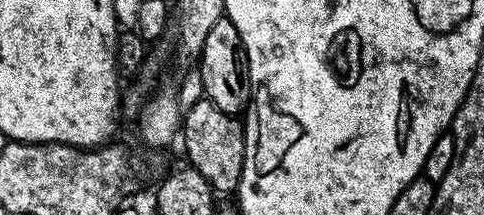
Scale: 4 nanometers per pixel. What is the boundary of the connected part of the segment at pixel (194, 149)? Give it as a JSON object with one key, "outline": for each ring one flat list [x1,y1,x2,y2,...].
{"outline":[[205,96,184,111,180,145,186,149,186,158,190,161,187,163,200,172,200,176,204,176,204,180,208,180,210,187,219,195,233,195,244,172,247,127,242,126,242,120,228,112,220,112,220,108,216,108,216,104,212,104]]}

